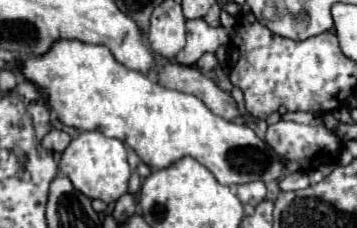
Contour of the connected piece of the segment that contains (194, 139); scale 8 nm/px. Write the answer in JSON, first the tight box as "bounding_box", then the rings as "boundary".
{"bounding_box":[19,39,285,185],"boundary":[[[57,39],[47,53],[27,55],[19,71],[35,83],[49,105],[67,127],[79,131],[101,131],[107,137],[125,141],[151,169],[165,169],[169,163],[189,155],[207,167],[223,185],[249,181],[275,181],[285,175],[285,163],[261,141],[249,125],[231,123],[213,115],[201,99],[173,91],[158,83],[153,71],[147,75],[127,69],[105,45],[89,45],[77,39]]]}

